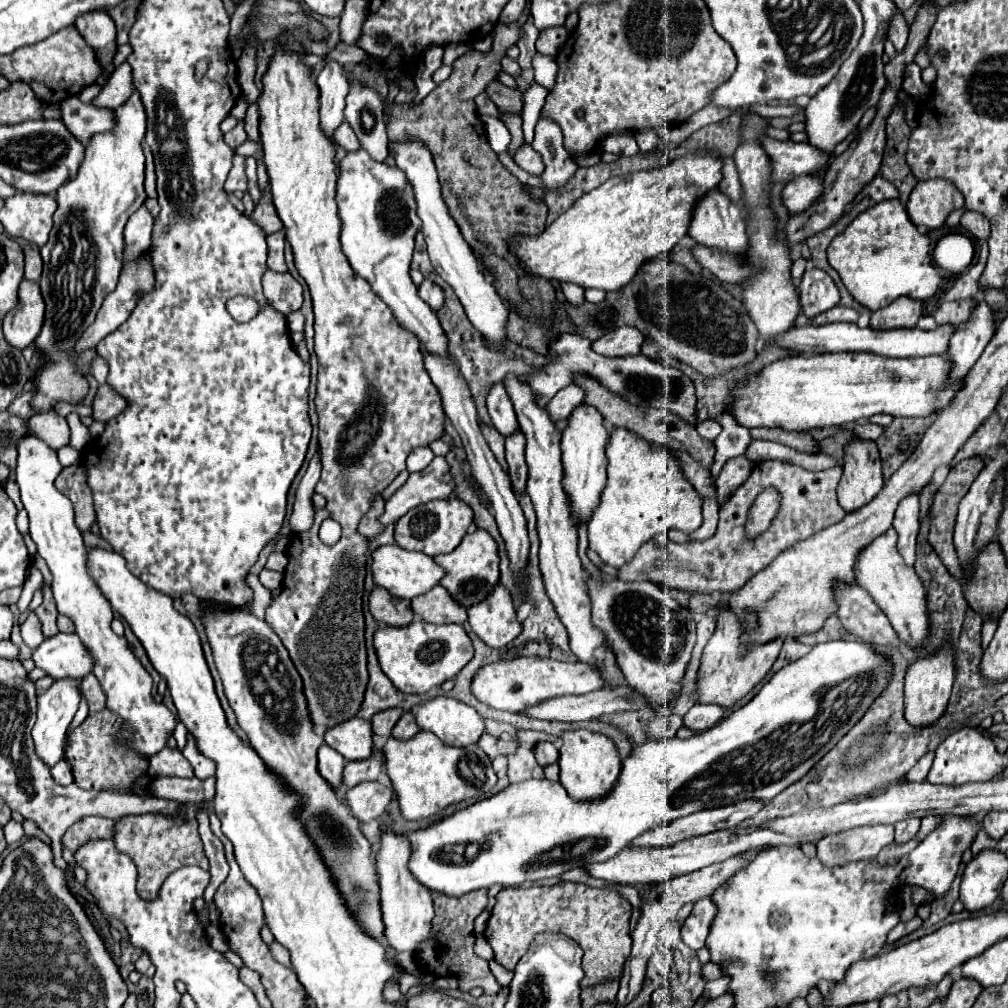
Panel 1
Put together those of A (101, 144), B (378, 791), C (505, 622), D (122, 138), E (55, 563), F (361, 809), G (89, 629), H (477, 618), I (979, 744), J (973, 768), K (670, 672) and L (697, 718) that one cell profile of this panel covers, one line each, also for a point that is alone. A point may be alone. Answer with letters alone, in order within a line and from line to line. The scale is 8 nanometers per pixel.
A D
B F
C H
E G
I J
K
L

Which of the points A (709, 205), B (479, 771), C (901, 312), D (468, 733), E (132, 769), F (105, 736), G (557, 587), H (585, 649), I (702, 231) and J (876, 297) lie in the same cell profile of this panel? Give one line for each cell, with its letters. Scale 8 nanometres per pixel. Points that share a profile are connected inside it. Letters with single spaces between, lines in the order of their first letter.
A I
B
C
D
E F
G H
J

